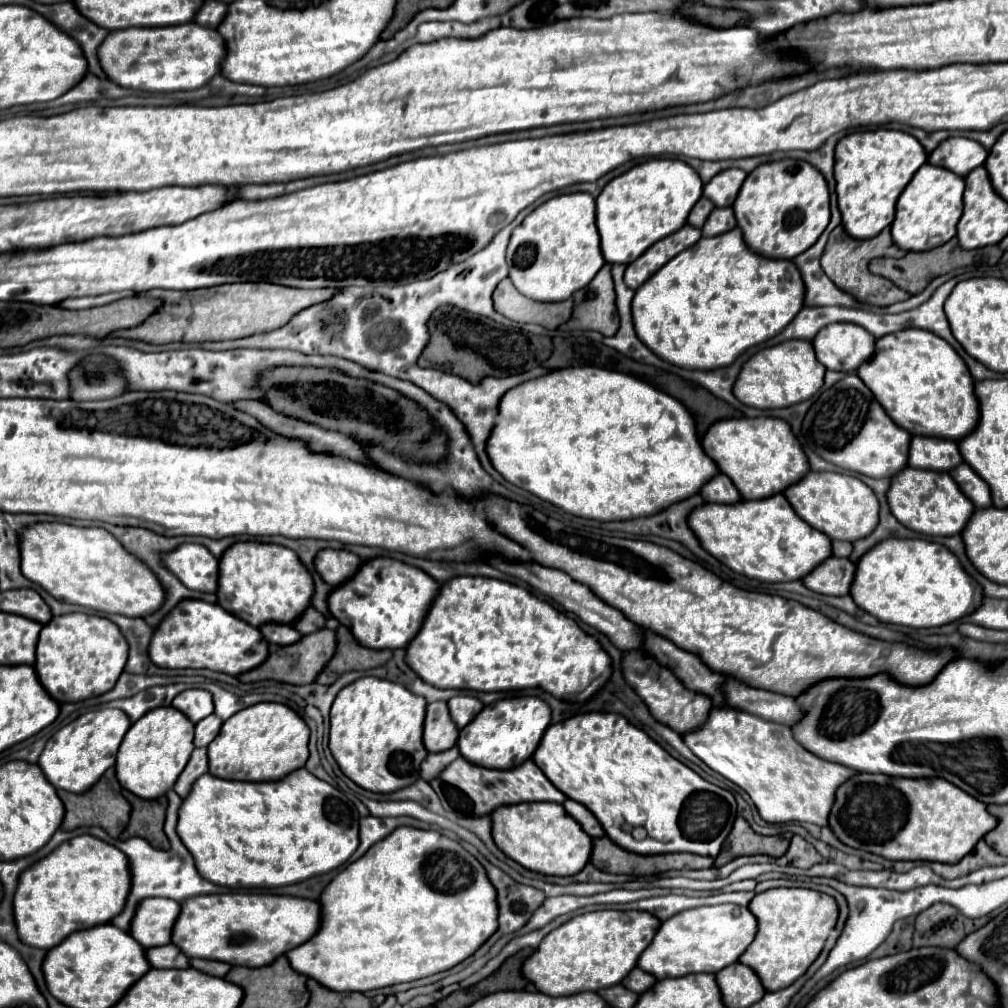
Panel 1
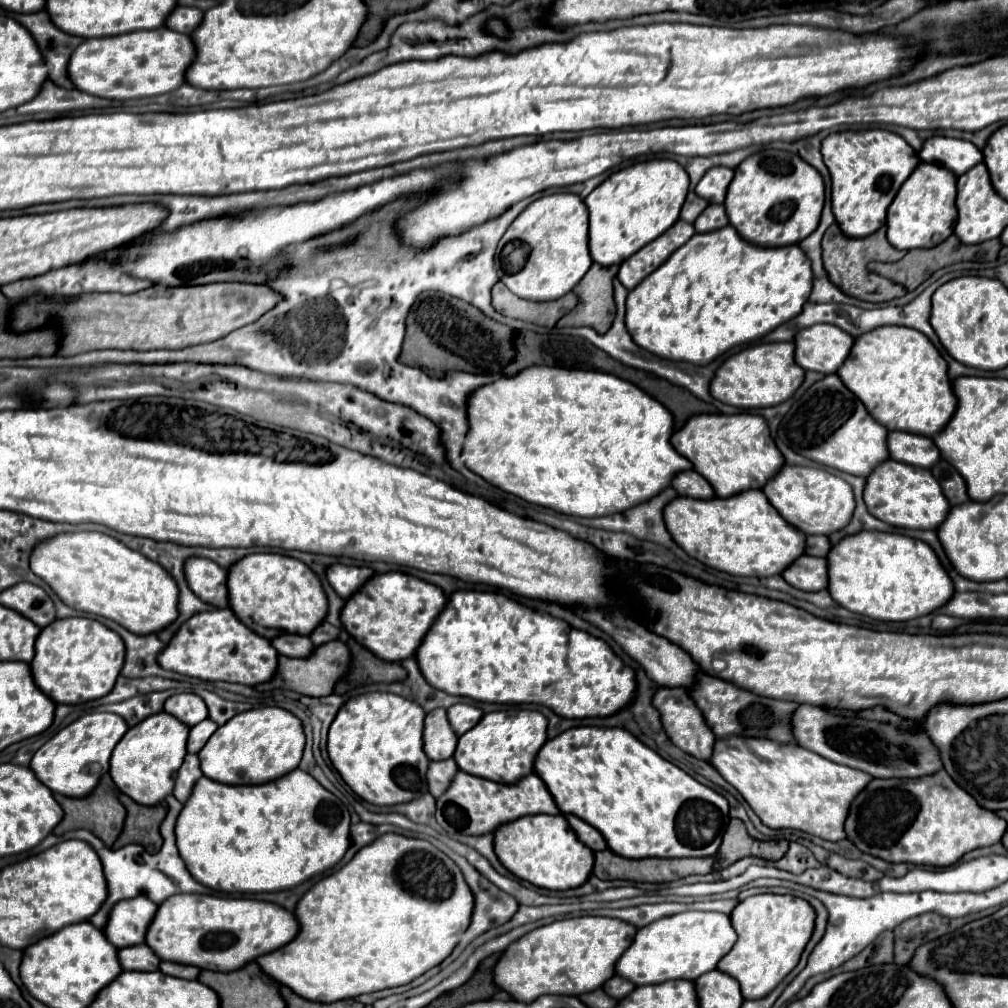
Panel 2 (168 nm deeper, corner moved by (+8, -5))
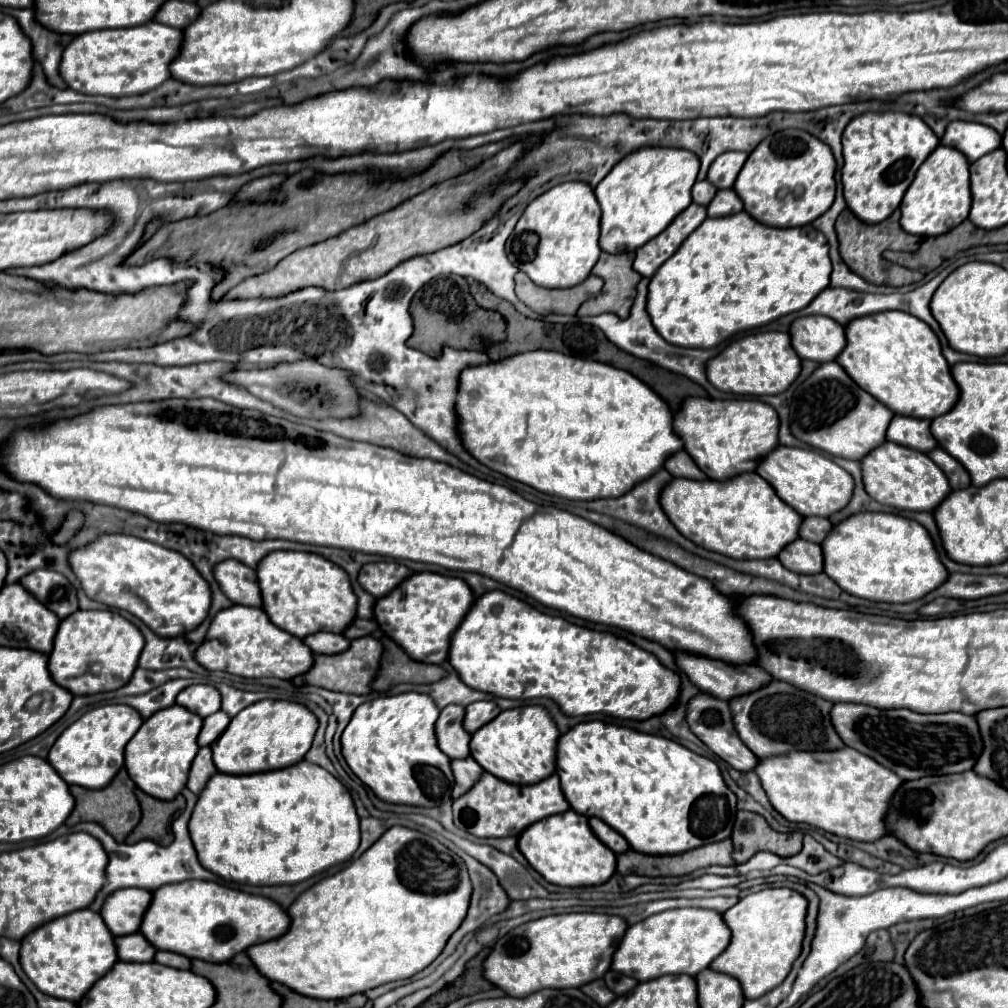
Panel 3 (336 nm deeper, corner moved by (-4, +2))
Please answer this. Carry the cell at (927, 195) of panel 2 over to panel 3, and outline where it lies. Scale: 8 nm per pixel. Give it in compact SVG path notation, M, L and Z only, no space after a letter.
M937 146L921 164L901 202L901 228L913 236L939 236L959 226L969 216L969 162L955 148Z

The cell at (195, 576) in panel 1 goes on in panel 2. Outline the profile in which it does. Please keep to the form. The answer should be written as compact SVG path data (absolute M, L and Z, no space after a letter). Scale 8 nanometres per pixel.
M191 557L185 563L185 577L191 591L201 601L215 607L229 607L227 569L219 567L211 559Z

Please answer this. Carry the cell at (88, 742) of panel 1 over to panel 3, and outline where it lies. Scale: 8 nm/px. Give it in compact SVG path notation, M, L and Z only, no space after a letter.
M123 704L93 708L85 712L77 722L73 722L55 740L47 760L67 784L77 784L91 790L105 788L123 766L123 748L133 738L133 734L141 728L141 724L143 718L135 708Z

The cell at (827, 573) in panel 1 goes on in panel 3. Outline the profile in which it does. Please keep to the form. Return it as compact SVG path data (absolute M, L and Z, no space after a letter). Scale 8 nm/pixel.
M795 540L779 556L781 564L797 574L819 574L823 572L823 550L819 544L807 540Z

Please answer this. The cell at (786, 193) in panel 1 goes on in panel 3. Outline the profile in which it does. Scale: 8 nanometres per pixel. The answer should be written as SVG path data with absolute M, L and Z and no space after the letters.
M801 130L767 136L747 158L733 190L743 200L745 212L757 222L777 228L807 226L825 214L835 200L835 160L827 144Z

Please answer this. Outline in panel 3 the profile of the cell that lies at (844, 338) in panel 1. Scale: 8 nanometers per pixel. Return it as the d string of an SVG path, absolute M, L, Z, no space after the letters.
M803 316L791 324L791 344L801 360L831 362L847 346L845 328L827 316Z

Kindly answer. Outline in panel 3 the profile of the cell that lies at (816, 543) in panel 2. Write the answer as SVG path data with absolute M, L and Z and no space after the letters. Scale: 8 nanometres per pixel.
M811 516L809 520L803 518L803 524L801 524L801 530L799 530L799 536L803 540L809 540L809 542L815 542L815 544L821 544L827 534L831 532L831 522L829 520L817 520L817 516Z

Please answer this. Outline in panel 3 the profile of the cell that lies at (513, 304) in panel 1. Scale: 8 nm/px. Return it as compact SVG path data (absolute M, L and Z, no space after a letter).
M517 272L515 276L517 298L537 314L575 314L577 308L601 288L603 280L597 276L589 276L585 282L577 284L577 288L565 290L537 288L523 272Z

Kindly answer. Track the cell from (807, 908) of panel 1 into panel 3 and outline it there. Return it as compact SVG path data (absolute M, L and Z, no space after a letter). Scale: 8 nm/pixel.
M765 888L741 898L723 914L733 932L733 940L731 946L713 960L711 968L735 976L743 986L745 998L759 998L777 988L801 954L807 906L807 898L791 888Z

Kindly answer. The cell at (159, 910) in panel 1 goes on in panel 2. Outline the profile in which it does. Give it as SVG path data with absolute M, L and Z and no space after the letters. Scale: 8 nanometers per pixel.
M125 899L109 913L109 927L103 933L117 949L139 945L155 911L157 905L149 903L149 899Z

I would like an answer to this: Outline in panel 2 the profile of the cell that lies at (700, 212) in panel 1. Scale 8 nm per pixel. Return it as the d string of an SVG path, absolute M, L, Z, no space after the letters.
M689 191L687 199L685 199L685 205L683 205L683 209L681 209L681 219L693 223L693 221L697 219L697 215L699 215L705 207L707 207L705 199L701 199L699 195L695 195L693 191Z

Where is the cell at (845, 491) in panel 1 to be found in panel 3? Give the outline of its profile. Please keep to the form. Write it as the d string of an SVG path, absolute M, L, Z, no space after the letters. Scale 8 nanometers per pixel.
M775 448L765 460L761 460L757 474L765 478L775 488L777 496L793 510L797 510L801 516L829 518L831 514L843 510L851 502L855 490L855 482L849 472L845 472L827 456L807 448Z

